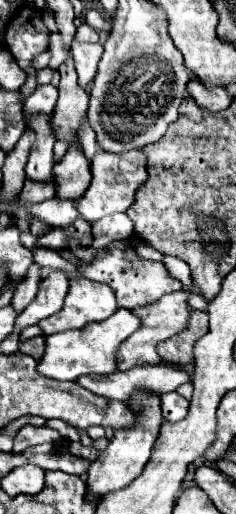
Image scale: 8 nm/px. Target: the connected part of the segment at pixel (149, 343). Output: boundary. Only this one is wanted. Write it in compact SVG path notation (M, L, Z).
M182 290L166 294L164 298L160 298L154 304L134 308L132 312L136 312L136 316L140 316L140 328L128 340L124 340L124 344L120 344L120 352L116 354L118 370L130 370L130 368L134 368L138 364L158 364L160 360L158 360L156 344L170 338L170 336L174 336L174 334L180 334L186 328L188 316L190 316L186 294Z

